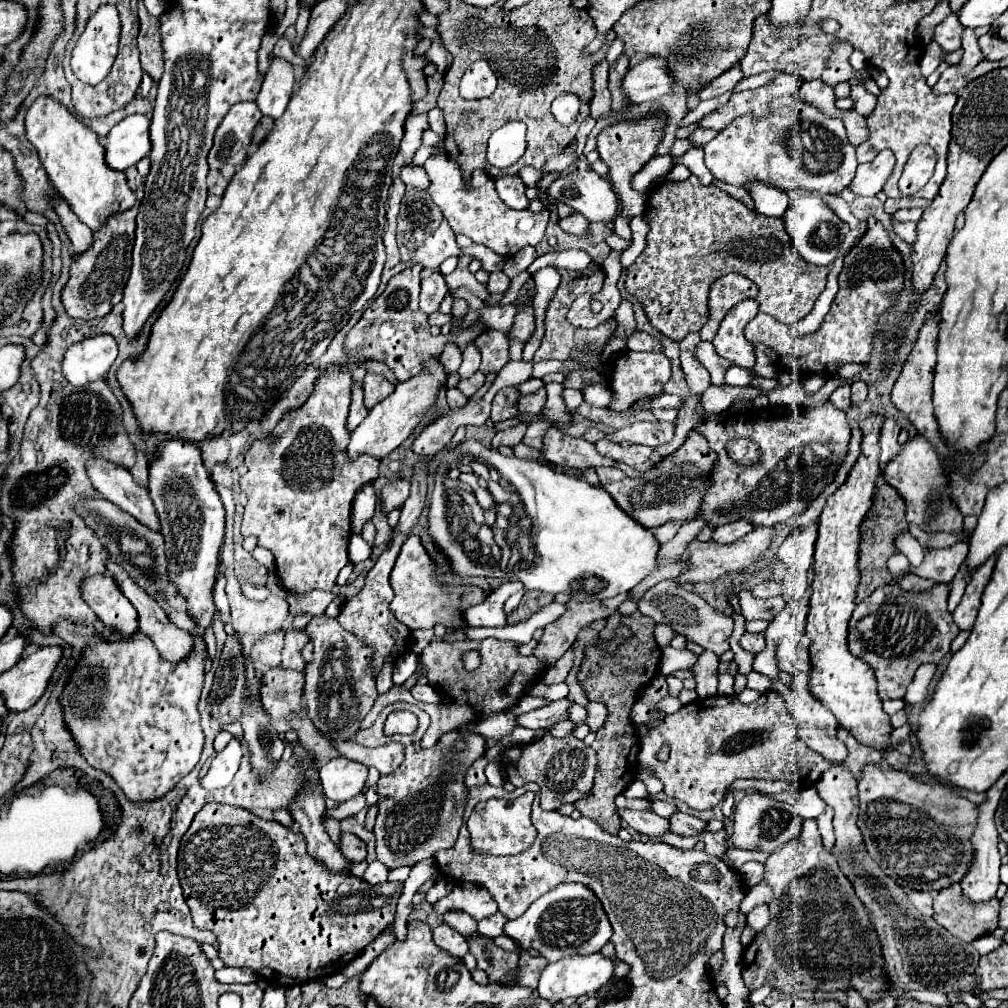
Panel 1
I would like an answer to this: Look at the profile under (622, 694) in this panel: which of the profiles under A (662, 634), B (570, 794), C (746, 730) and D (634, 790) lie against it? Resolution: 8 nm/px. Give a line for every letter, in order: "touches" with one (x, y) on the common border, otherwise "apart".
A: touches (655, 641)
B: touches (595, 774)
C: touches (638, 753)
D: touches (628, 784)

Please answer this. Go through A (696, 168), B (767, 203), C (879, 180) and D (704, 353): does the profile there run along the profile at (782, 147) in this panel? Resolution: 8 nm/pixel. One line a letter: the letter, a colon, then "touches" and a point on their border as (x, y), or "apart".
A: touches (706, 164)
B: touches (772, 186)
C: touches (854, 175)
D: apart

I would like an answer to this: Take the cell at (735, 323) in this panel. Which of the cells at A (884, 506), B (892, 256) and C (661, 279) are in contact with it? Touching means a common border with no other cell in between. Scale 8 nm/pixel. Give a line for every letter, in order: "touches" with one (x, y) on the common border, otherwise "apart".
A: apart
B: touches (744, 329)
C: touches (759, 305)

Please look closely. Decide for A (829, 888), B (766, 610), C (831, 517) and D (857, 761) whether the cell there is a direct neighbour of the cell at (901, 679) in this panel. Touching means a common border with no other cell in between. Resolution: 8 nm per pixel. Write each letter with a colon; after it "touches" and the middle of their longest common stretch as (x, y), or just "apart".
A: apart
B: apart
C: touches (861, 657)
D: apart

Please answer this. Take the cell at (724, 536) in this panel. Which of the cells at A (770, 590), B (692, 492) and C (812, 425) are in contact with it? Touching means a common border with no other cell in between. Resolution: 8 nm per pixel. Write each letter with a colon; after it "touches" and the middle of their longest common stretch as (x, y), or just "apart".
A: apart
B: apart
C: touches (736, 520)

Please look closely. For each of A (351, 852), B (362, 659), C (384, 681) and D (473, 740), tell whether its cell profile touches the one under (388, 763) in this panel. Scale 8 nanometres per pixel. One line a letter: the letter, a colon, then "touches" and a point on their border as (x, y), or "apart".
A: apart
B: touches (342, 740)
C: apart
D: touches (381, 746)

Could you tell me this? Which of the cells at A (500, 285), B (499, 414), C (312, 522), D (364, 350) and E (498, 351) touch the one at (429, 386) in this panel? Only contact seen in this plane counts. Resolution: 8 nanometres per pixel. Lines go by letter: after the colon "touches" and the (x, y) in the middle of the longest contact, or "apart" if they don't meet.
A: apart
B: apart
C: touches (359, 454)
D: touches (419, 370)
E: apart

